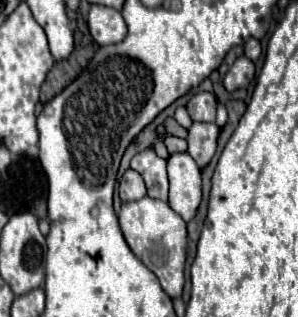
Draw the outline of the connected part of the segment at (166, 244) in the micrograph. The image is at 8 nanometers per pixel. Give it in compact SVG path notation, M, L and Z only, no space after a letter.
M127 170L119 182L119 198L125 202L119 212L121 232L133 250L133 254L159 278L163 290L171 298L179 298L183 294L185 283L185 248L187 248L187 228L183 218L171 210L171 206L163 200L145 196L145 182L135 170Z

